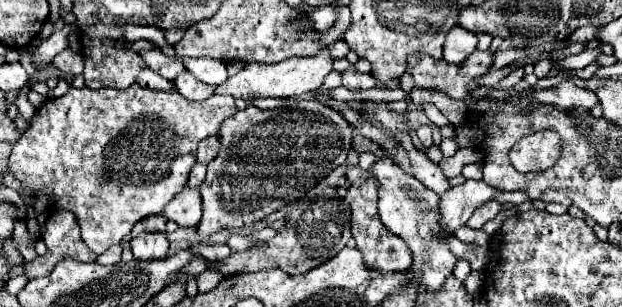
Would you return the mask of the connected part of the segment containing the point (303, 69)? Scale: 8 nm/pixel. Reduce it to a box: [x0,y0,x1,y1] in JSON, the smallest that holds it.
[215,49,333,99]

